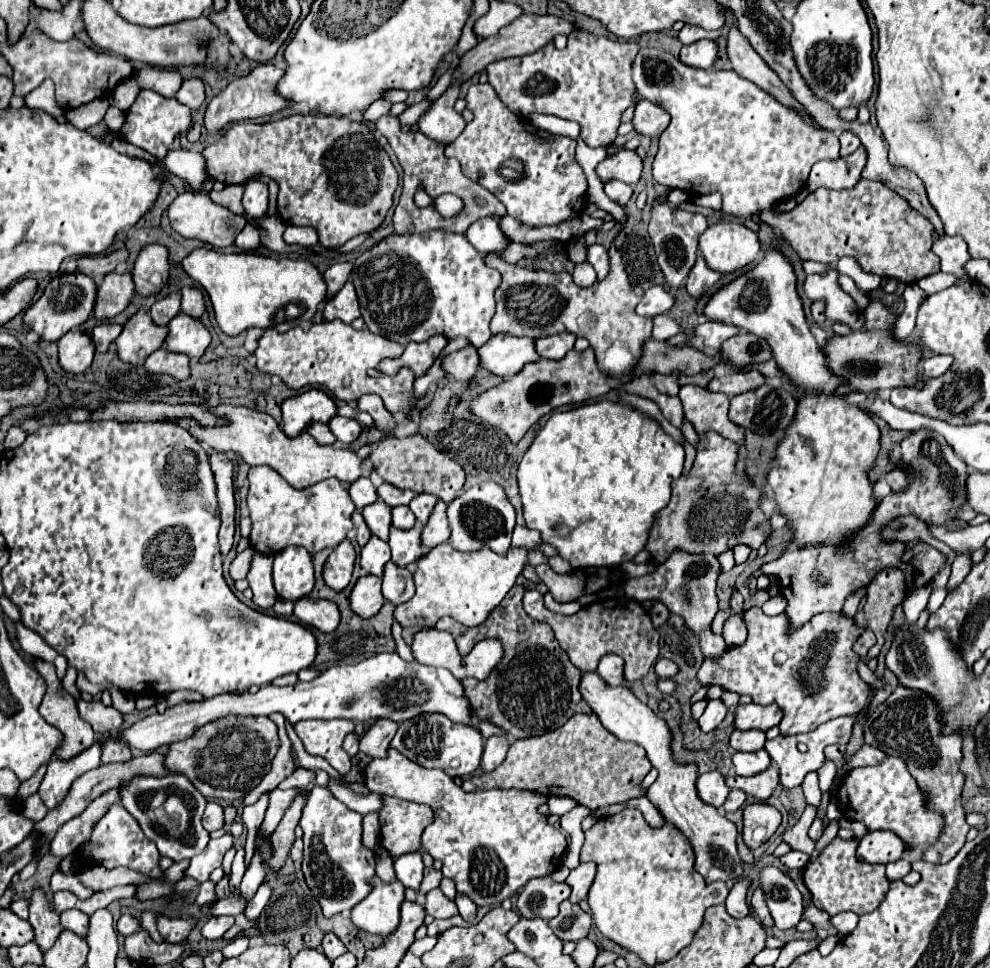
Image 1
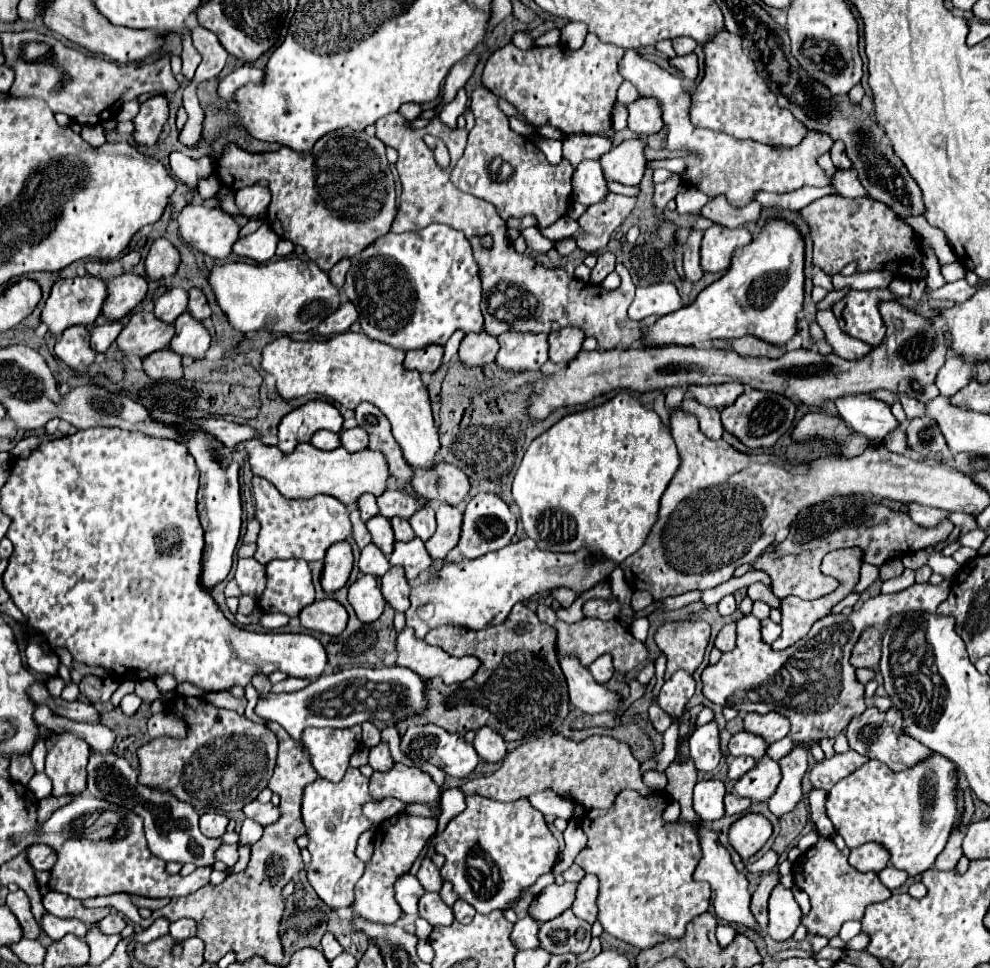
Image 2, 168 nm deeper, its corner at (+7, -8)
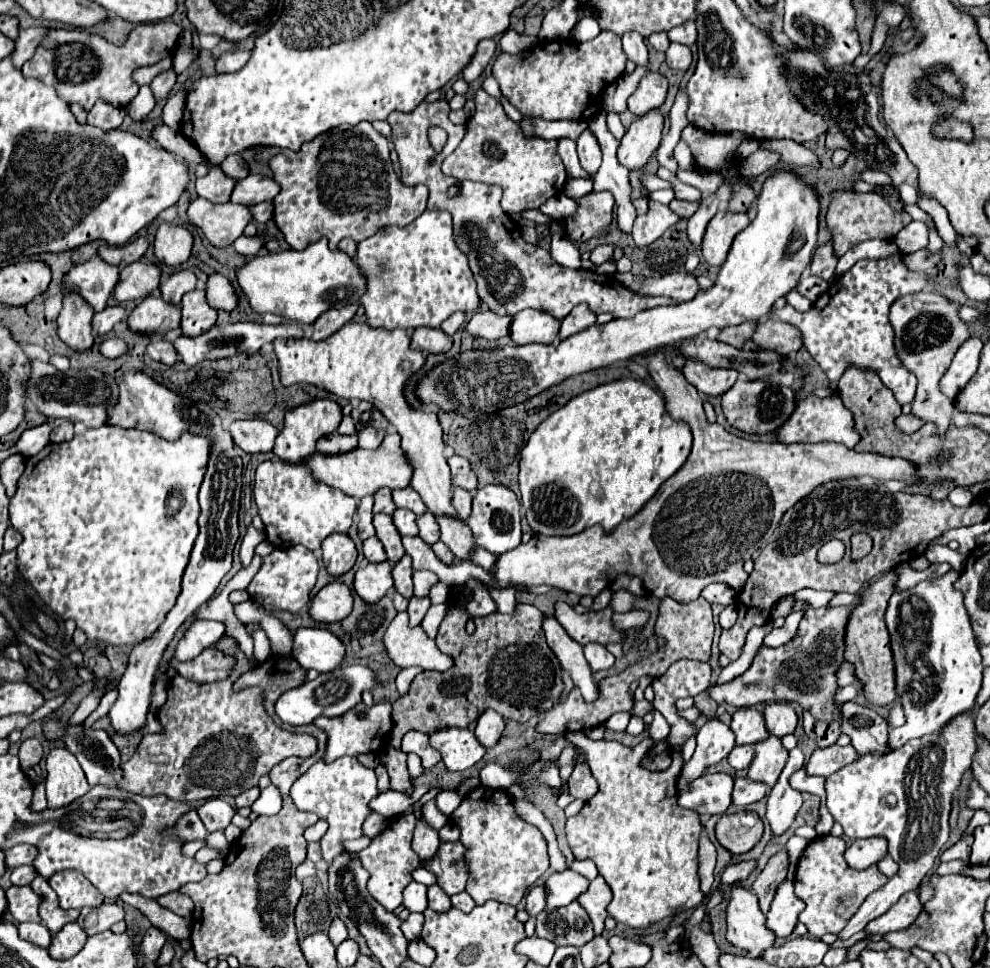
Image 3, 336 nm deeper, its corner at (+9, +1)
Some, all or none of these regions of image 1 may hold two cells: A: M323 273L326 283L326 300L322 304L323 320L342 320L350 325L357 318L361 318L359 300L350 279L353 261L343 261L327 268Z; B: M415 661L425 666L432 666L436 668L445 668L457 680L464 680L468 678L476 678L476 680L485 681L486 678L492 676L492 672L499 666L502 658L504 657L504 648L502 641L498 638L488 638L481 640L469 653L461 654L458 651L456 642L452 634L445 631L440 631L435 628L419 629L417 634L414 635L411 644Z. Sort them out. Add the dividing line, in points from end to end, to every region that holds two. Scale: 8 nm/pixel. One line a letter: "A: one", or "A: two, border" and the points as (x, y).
A: two, border (349, 278), (334, 295), (326, 300)
B: one

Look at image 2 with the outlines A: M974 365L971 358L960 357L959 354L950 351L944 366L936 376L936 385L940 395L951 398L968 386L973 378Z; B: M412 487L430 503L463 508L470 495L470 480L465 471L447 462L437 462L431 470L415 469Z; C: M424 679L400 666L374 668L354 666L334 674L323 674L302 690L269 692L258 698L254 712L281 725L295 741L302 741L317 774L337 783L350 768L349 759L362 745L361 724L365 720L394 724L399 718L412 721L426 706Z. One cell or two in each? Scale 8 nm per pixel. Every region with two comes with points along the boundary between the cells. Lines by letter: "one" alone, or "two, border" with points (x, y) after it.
A: one
B: one
C: two, border (359, 725), (355, 724), (342, 728), (310, 726), (302, 732), (302, 740)

